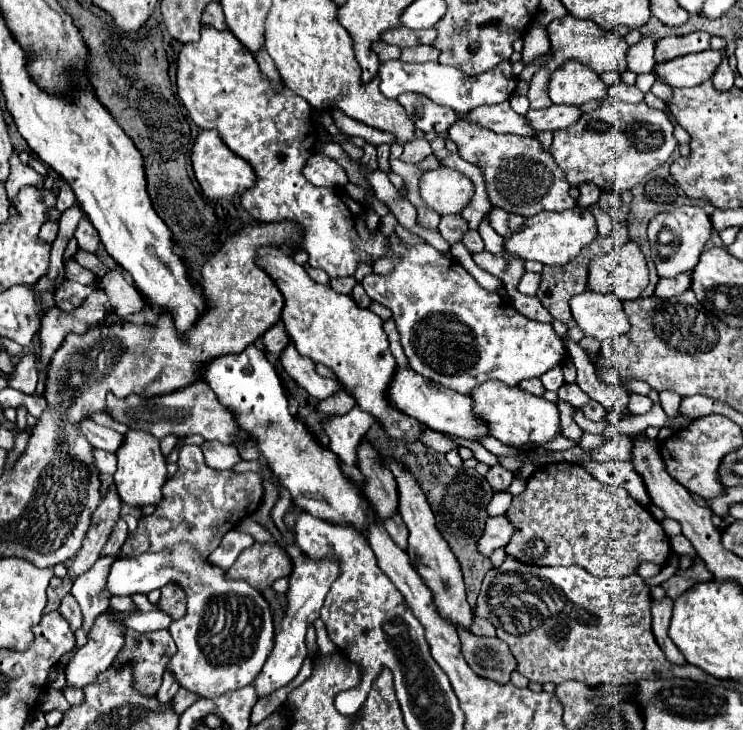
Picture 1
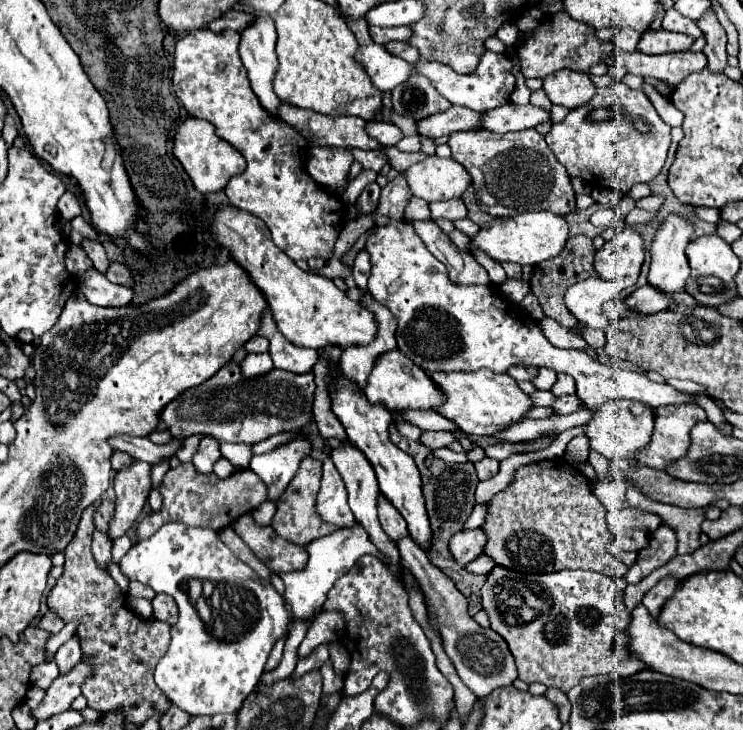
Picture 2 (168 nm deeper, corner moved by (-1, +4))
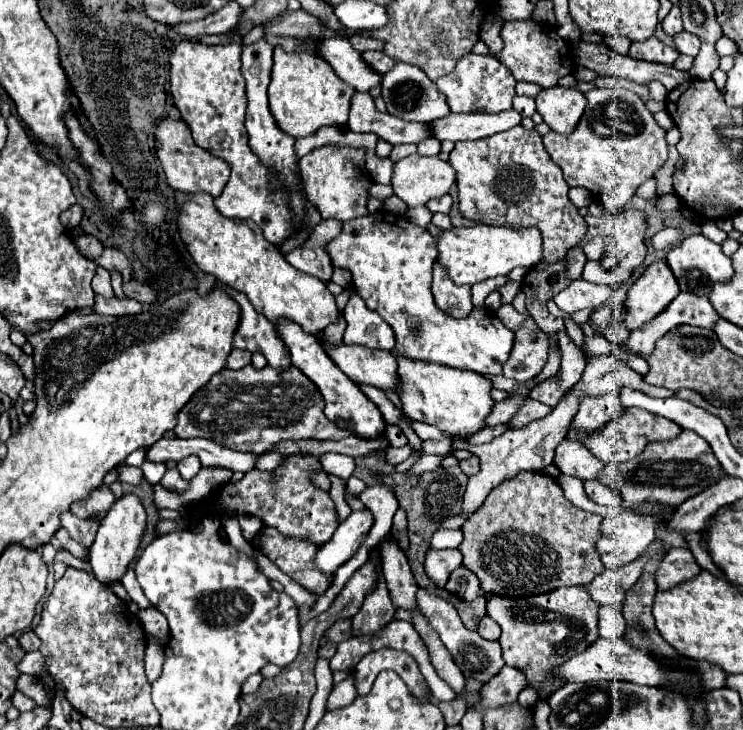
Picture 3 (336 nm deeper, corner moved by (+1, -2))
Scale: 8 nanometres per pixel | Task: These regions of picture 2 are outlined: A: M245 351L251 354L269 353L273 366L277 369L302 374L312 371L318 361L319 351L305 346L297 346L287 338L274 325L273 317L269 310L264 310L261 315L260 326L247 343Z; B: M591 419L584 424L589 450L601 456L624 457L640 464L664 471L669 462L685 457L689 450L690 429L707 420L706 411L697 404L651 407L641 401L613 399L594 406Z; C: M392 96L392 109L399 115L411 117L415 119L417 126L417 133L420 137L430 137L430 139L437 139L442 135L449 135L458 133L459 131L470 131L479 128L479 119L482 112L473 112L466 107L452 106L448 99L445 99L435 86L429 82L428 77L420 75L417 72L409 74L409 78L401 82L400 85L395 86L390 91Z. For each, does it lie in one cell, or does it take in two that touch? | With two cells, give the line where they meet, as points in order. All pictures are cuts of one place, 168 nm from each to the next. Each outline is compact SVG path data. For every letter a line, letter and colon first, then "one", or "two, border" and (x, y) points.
A: two, border (255, 334), (262, 336), (268, 342), (268, 352)
B: two, border (654, 408), (653, 427), (648, 442), (633, 455), (638, 463)
C: two, border (452, 106), (434, 114), (416, 120)

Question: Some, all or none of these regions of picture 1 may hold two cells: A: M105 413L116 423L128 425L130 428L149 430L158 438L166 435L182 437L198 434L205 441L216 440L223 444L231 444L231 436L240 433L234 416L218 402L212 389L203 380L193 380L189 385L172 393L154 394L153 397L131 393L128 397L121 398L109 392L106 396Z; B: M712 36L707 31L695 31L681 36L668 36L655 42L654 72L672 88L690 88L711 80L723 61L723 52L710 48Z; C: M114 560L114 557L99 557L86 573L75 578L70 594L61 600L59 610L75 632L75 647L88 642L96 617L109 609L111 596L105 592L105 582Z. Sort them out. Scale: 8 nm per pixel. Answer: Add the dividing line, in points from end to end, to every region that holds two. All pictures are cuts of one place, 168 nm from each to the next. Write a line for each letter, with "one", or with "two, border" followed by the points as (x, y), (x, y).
A: one
B: two, border (710, 49), (691, 52), (671, 60), (656, 63)
C: two, border (70, 593), (79, 605), (82, 614), (82, 626), (75, 632)

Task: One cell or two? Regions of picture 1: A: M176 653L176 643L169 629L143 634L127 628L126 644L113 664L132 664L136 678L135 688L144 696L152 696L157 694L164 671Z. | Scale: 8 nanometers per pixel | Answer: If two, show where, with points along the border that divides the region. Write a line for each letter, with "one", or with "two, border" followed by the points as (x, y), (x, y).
A: one

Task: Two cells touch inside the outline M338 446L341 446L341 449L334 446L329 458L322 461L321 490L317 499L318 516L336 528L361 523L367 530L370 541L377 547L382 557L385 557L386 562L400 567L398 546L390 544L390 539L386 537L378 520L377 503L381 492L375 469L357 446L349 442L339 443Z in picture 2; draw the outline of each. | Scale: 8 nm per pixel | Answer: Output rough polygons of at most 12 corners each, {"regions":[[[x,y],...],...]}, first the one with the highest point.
{"regions":[[[349,442],[330,459],[347,491],[349,510],[388,564],[398,546],[381,529],[381,492],[371,463]],[[322,461],[318,516],[336,528],[356,523],[343,479]]]}

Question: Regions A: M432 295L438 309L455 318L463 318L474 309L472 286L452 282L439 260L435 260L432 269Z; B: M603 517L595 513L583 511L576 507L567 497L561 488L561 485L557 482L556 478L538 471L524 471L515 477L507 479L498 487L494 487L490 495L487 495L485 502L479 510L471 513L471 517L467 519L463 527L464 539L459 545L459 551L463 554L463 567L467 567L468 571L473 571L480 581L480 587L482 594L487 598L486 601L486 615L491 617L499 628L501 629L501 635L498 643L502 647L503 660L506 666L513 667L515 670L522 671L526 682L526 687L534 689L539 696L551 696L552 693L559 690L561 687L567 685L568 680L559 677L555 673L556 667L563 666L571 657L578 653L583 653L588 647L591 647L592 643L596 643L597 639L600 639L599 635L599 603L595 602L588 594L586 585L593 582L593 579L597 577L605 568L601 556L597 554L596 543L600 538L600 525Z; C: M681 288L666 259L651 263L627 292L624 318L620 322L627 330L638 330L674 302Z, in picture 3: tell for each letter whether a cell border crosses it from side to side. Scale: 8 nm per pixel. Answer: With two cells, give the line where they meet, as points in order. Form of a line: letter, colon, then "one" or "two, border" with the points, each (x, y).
A: one
B: two, border (585, 586), (580, 583), (565, 585), (520, 597), (507, 597), (495, 593), (484, 596)
C: one

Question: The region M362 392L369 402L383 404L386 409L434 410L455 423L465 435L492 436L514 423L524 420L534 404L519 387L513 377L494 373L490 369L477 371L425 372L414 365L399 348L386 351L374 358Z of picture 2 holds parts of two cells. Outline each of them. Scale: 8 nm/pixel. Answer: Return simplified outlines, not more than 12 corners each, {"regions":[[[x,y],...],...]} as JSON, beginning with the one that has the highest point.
{"regions":[[[399,348],[374,358],[362,392],[386,409],[434,410],[432,377]],[[427,372],[436,413],[465,435],[492,436],[534,404],[513,377]]]}

